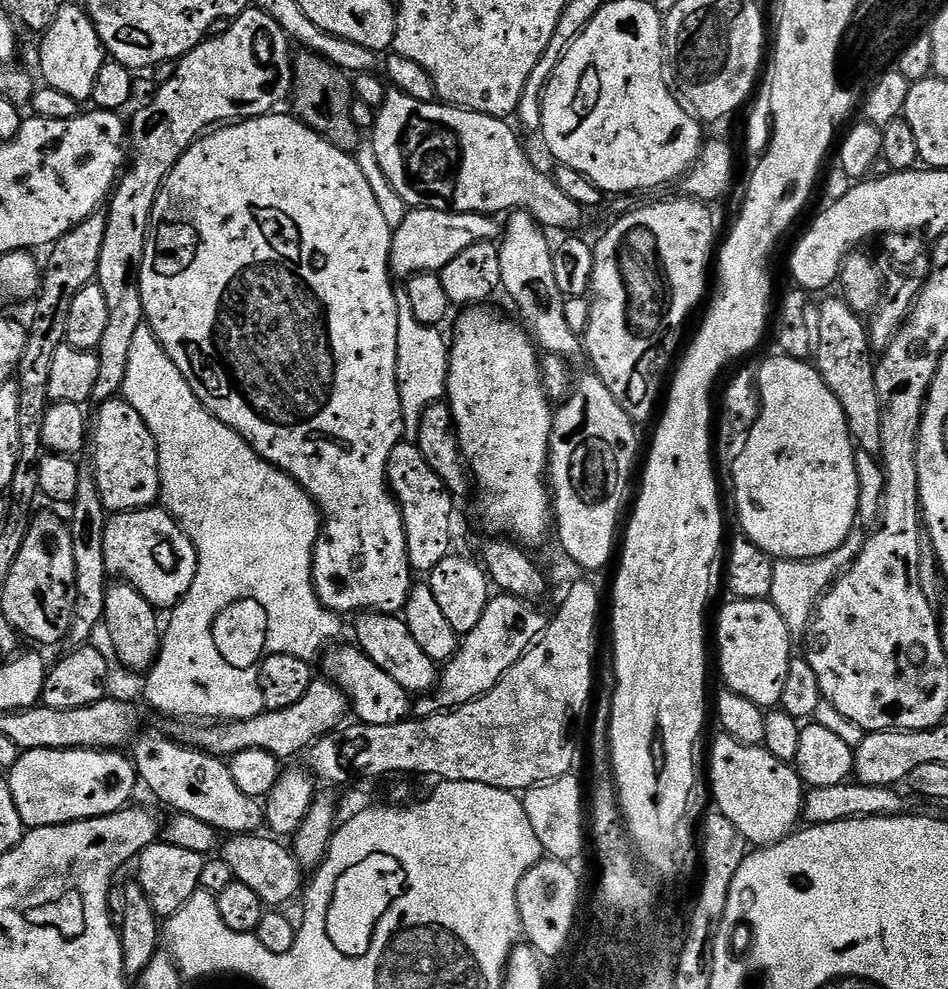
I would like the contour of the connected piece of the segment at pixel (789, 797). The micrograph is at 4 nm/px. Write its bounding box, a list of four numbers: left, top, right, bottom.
[712,734,806,846]

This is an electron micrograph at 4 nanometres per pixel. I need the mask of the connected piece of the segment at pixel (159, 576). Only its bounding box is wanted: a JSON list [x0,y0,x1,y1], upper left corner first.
[104,506,200,609]

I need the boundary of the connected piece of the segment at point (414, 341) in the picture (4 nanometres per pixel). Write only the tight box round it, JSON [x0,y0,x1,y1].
[396,294,449,430]

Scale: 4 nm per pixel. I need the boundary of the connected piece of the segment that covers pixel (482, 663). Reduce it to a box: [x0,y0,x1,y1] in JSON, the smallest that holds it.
[434,594,549,709]

